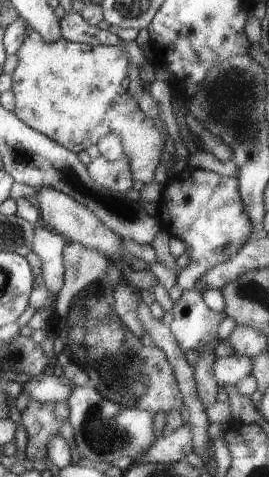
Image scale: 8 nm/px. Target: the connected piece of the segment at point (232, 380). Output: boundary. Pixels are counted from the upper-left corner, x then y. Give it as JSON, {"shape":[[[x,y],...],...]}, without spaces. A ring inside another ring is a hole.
{"shape":[[[233,354],[216,358],[213,363],[213,374],[222,386],[236,386],[245,377],[251,375],[253,361],[247,355]]]}

